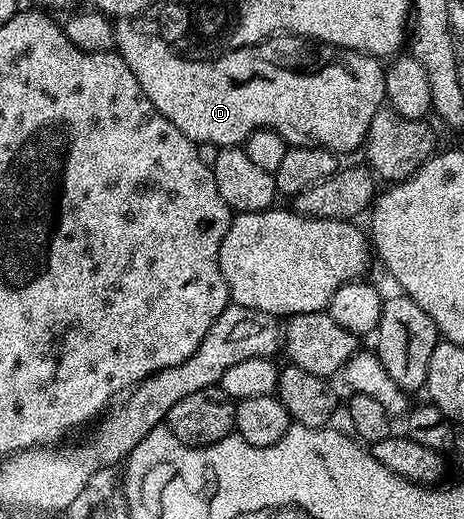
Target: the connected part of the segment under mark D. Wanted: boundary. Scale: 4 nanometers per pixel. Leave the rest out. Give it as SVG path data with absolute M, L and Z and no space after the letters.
M143 16L117 17L114 22L114 36L116 37L115 53L119 54L122 60L126 60L126 68L130 68L130 72L134 72L134 80L138 80L144 97L150 100L150 104L154 104L154 108L158 108L158 112L162 112L162 116L166 116L166 120L170 120L170 124L174 124L174 128L178 128L195 143L209 142L219 147L240 146L244 139L250 136L250 132L273 130L278 132L278 136L282 136L288 141L289 146L324 146L327 150L343 156L347 150L359 151L363 147L364 140L368 137L370 120L374 120L374 116L386 102L384 97L386 92L385 67L382 65L381 59L373 58L371 54L362 54L358 50L341 50L338 46L329 46L315 40L305 40L300 36L273 36L265 41L257 42L254 46L243 46L240 50L234 51L232 58L212 62L212 66L196 66L192 62L179 62L177 58L172 58L172 54L168 54L168 50L164 50L160 38L155 38L151 24Z

